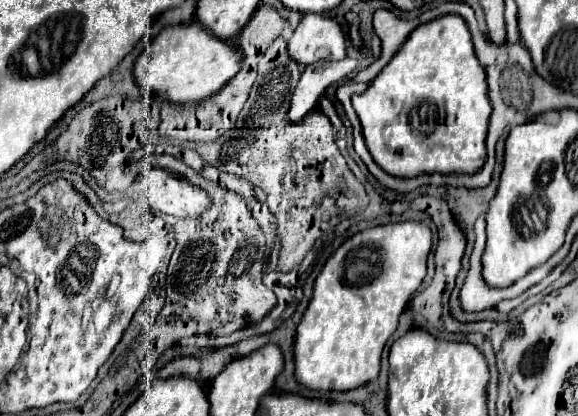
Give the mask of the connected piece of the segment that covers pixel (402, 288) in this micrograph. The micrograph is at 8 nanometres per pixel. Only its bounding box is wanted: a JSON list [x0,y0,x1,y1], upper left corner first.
[294,221,432,391]

